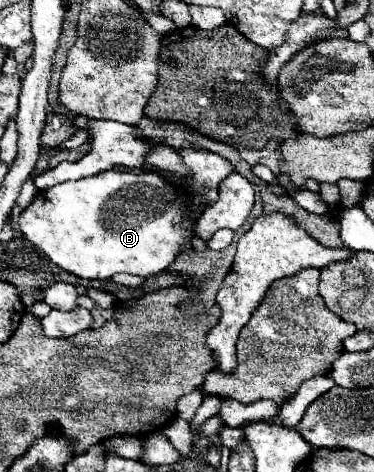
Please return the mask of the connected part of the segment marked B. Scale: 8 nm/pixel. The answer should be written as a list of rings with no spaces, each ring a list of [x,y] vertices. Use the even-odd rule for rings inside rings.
[[[100,172],[76,182],[62,182],[48,190],[40,190],[32,204],[20,214],[18,228],[26,240],[38,246],[44,256],[58,268],[88,280],[106,280],[112,274],[126,272],[148,278],[164,272],[182,246],[194,236],[194,222],[200,216],[202,202],[172,188],[168,182],[160,182],[156,172],[140,172],[140,182],[132,182],[132,172]]]

